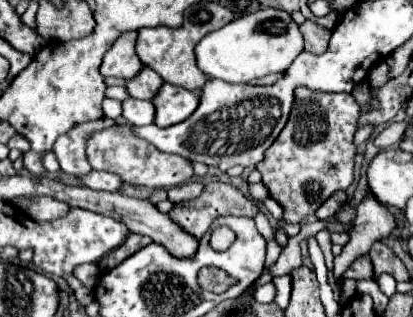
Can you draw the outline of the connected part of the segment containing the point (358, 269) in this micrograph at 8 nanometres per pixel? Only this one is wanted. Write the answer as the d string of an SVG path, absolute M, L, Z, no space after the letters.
M369 254L357 258L357 260L349 266L349 270L343 274L343 278L357 278L357 280L361 280L361 278L371 278L371 276L373 276L373 268L371 268Z

